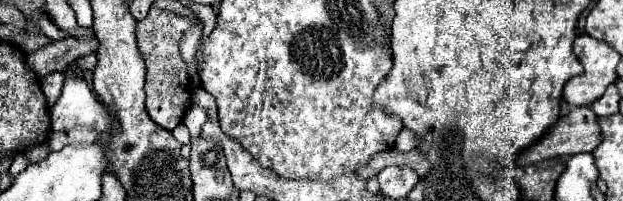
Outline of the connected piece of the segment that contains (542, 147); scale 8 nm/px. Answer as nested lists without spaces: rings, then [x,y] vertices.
[[[575,108],[569,116],[559,118],[553,126],[549,126],[545,138],[523,150],[515,166],[529,166],[547,158],[565,158],[579,152],[593,152],[599,138],[597,116],[589,108]]]

